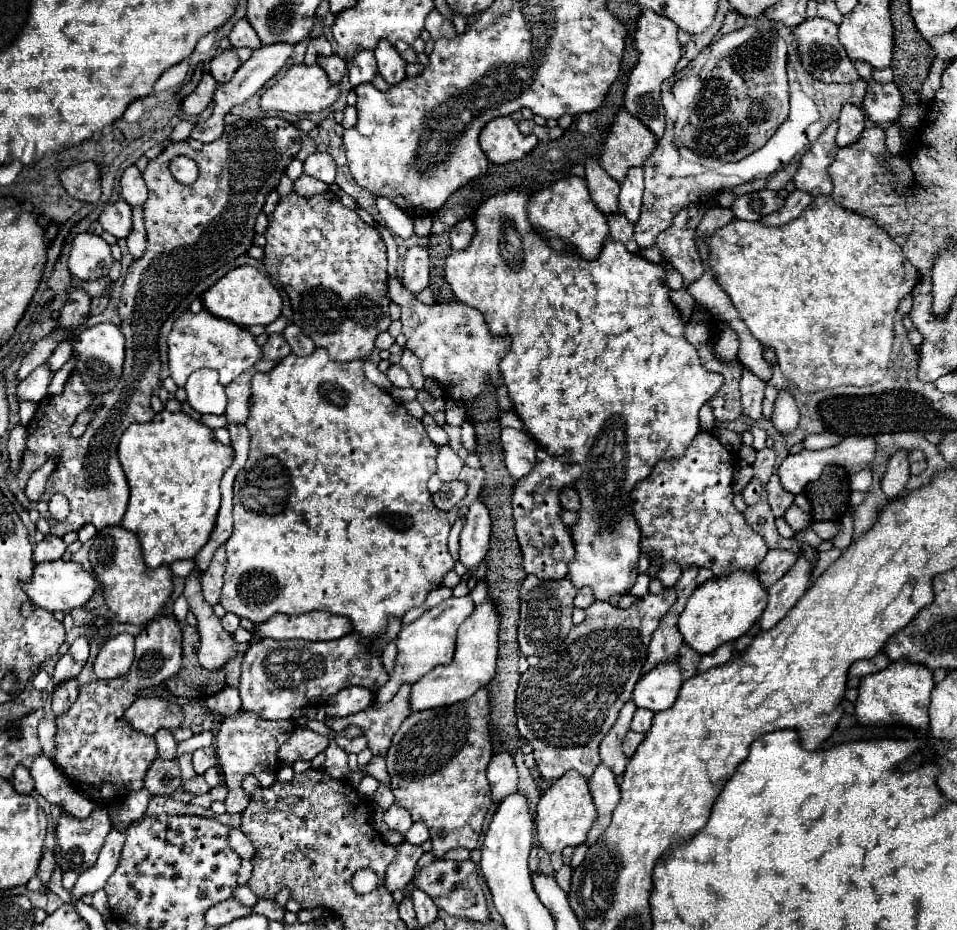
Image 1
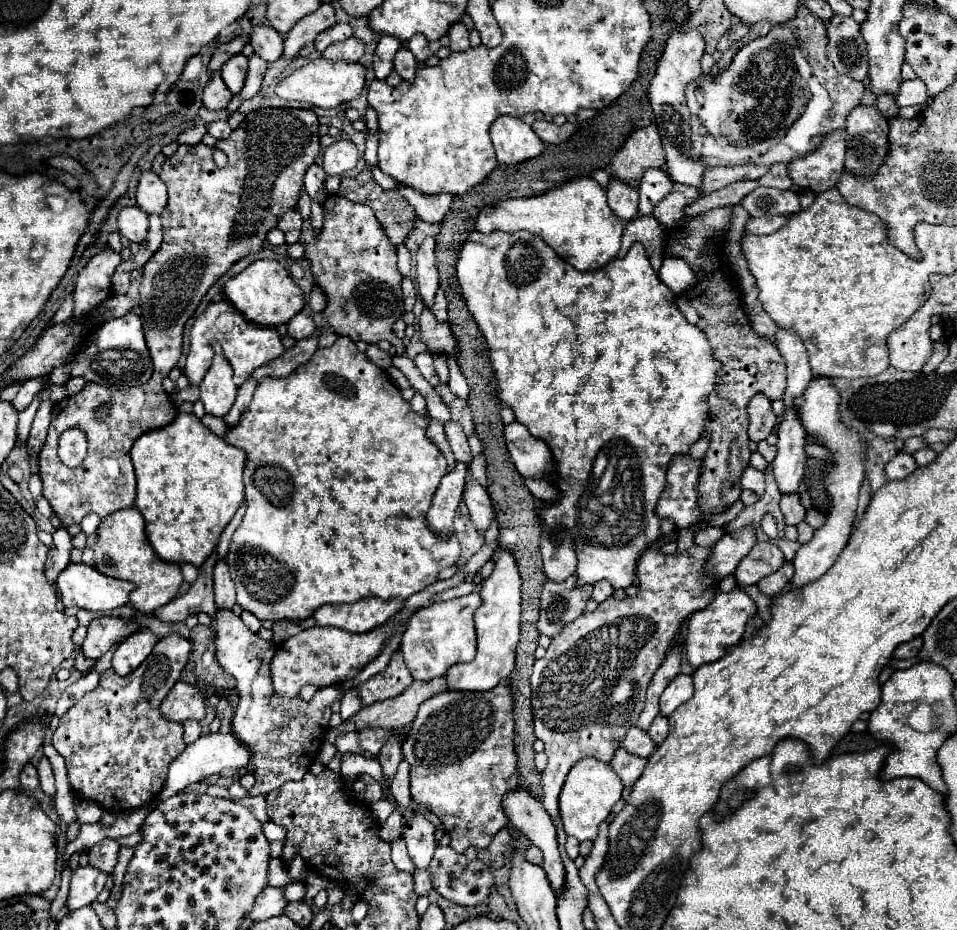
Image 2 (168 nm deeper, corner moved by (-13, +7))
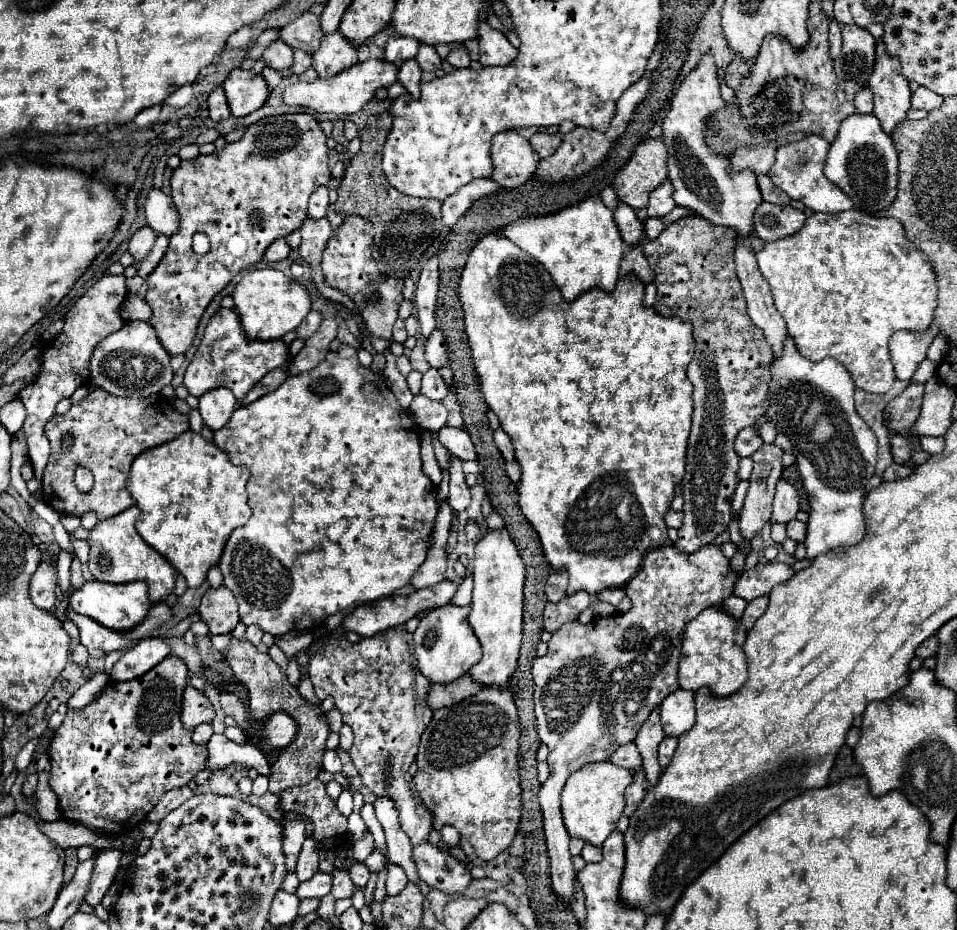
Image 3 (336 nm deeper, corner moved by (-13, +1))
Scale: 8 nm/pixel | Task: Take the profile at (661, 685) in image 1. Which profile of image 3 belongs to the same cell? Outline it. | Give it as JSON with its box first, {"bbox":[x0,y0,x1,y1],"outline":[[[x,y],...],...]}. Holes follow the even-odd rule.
{"bbox":[660,690,696,736],"outline":[[[688,690],[672,692],[660,706],[660,720],[666,736],[682,736],[686,730],[692,730],[696,722],[694,694]]]}

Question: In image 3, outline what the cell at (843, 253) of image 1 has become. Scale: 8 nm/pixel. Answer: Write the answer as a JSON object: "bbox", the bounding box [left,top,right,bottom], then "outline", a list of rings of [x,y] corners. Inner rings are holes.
{"bbox":[758,210,936,394],"outline":[[[858,210],[840,214],[818,214],[806,218],[806,224],[794,236],[768,242],[758,254],[758,266],[770,284],[776,310],[784,318],[796,348],[808,360],[836,358],[852,374],[856,388],[874,394],[886,394],[894,380],[894,368],[888,354],[888,340],[898,330],[928,330],[936,310],[936,274],[926,254],[908,238],[896,218],[868,216]]]}

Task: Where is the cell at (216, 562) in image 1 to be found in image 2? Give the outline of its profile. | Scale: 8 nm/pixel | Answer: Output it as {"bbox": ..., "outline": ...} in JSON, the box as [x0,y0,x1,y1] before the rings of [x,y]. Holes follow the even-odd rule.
{"bbox":[214,560,236,608],"outline":[[[218,560],[214,566],[214,594],[218,608],[232,608],[236,604],[236,588],[228,572],[228,564]]]}

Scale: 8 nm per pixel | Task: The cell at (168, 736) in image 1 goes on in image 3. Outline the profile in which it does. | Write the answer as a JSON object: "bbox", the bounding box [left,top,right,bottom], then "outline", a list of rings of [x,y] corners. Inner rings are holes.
{"bbox":[192,724,212,744],"outline":[[[202,724],[202,726],[194,728],[192,740],[194,740],[194,744],[206,744],[210,740],[210,736],[212,736],[212,726],[210,724]]]}

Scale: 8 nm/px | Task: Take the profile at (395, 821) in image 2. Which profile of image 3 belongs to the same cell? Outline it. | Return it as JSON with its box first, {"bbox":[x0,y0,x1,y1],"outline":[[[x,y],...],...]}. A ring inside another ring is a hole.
{"bbox":[362,850,386,872],"outline":[[[374,850],[374,852],[372,852],[372,854],[370,854],[362,864],[364,864],[364,866],[368,866],[368,870],[370,870],[370,872],[380,872],[380,870],[382,870],[382,866],[384,866],[384,860],[386,860],[386,858],[384,858],[384,854],[382,854],[380,850]]]}

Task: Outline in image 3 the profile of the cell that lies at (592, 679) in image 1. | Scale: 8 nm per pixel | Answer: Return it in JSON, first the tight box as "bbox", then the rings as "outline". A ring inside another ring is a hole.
{"bbox":[532,544,738,904],"outline":[[[706,544],[702,546],[698,552],[694,554],[680,554],[674,546],[662,546],[662,548],[654,548],[648,552],[648,556],[644,558],[644,564],[640,568],[640,572],[628,582],[628,598],[632,600],[632,608],[630,612],[626,614],[616,614],[616,616],[608,616],[608,618],[594,618],[590,624],[580,624],[580,622],[568,622],[564,624],[560,630],[556,630],[548,642],[548,654],[546,656],[540,656],[534,660],[532,664],[532,678],[534,678],[534,704],[536,704],[536,722],[538,722],[538,734],[540,734],[540,740],[542,744],[546,744],[550,748],[550,754],[548,754],[548,766],[550,766],[550,778],[542,784],[540,792],[538,792],[538,798],[540,798],[540,806],[542,806],[542,814],[544,814],[544,834],[546,834],[546,846],[548,846],[548,856],[550,856],[550,876],[552,876],[552,886],[556,890],[556,894],[562,898],[562,902],[570,904],[572,902],[572,894],[574,894],[574,878],[576,878],[576,872],[574,872],[574,866],[572,866],[572,856],[568,852],[568,840],[570,840],[570,834],[562,822],[562,812],[560,812],[560,792],[566,784],[566,780],[570,778],[572,772],[580,770],[582,766],[586,764],[594,764],[594,762],[604,762],[610,758],[610,754],[626,744],[626,742],[632,742],[642,726],[642,722],[646,722],[646,716],[650,716],[650,712],[662,704],[662,700],[672,694],[674,690],[678,690],[678,660],[680,660],[680,642],[682,642],[682,634],[684,634],[684,628],[686,624],[698,616],[704,608],[718,608],[722,606],[724,598],[728,598],[734,590],[734,582],[738,580],[738,574],[730,568],[730,560],[724,558],[724,554],[720,552],[718,546],[714,544]]]}

